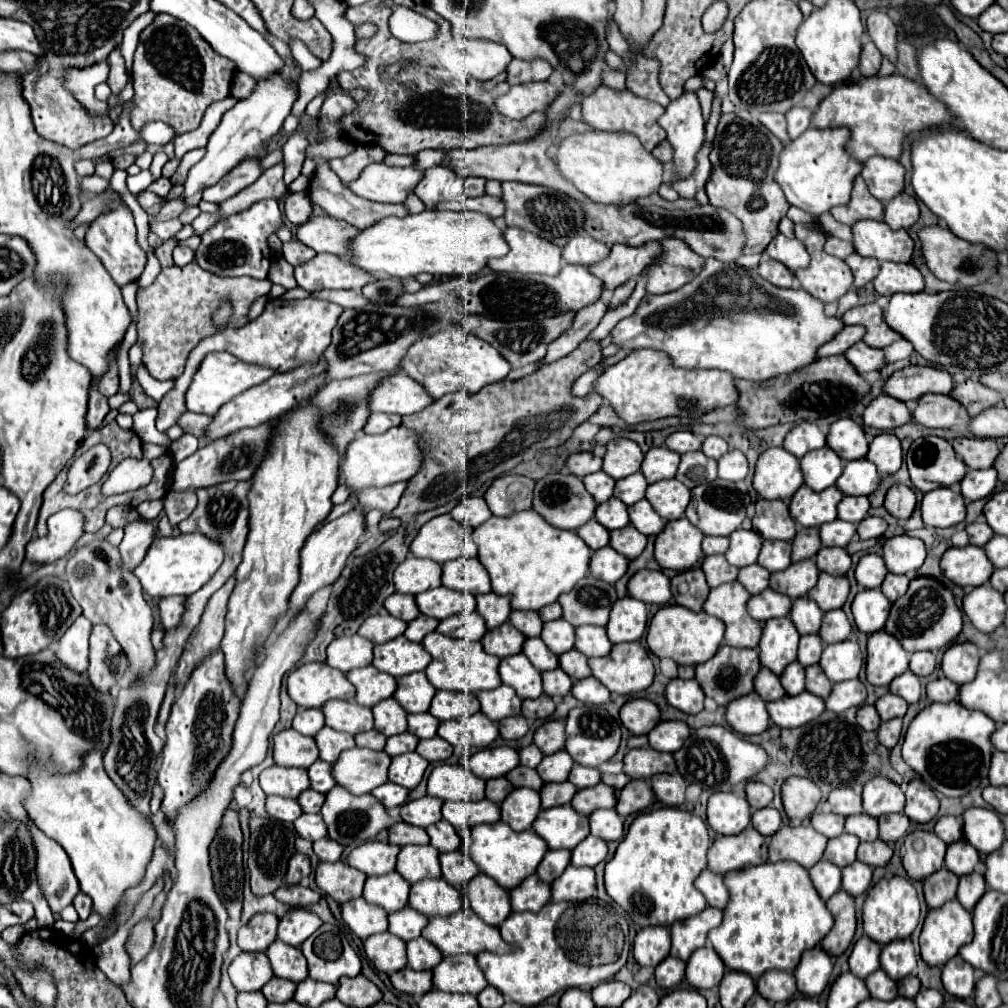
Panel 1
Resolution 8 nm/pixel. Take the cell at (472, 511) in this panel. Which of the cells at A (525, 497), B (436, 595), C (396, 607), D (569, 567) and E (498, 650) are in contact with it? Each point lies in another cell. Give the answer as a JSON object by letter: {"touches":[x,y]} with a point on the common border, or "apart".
{"A":{"touches":[487,505]},"B":"apart","C":"apart","D":{"touches":[483,522]},"E":"apart"}

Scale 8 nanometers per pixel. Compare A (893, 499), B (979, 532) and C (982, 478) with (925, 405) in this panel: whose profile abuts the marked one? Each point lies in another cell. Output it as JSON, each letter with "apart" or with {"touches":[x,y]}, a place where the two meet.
{"A":"apart","B":"apart","C":"apart"}

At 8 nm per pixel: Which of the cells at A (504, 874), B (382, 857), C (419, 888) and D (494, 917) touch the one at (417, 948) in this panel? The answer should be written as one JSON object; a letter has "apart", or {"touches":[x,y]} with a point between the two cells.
{"A":"apart","B":"apart","C":"apart","D":"apart"}

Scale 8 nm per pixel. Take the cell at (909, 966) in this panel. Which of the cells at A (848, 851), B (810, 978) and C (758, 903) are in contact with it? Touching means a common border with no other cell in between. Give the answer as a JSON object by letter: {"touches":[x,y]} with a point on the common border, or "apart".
{"A":"apart","B":"apart","C":"apart"}

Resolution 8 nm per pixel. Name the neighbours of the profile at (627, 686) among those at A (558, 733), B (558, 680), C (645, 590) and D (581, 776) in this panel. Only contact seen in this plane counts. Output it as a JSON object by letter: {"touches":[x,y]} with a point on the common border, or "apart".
{"A":"apart","B":"apart","C":"apart","D":"apart"}

